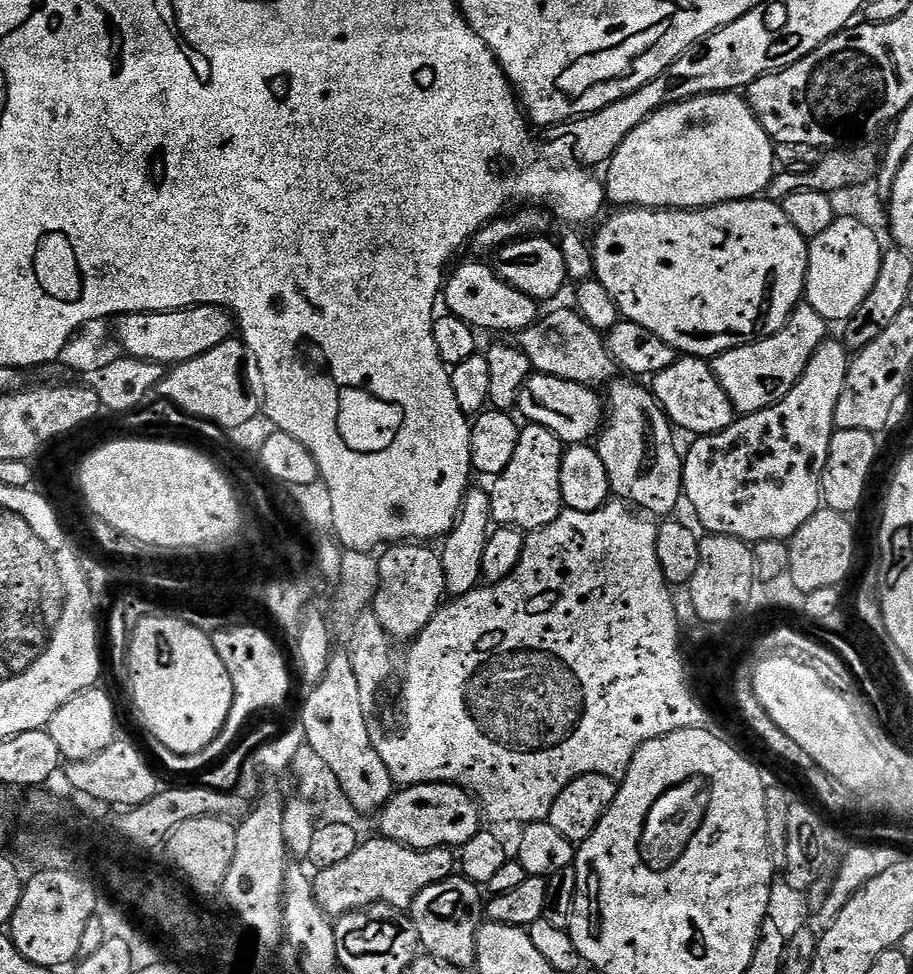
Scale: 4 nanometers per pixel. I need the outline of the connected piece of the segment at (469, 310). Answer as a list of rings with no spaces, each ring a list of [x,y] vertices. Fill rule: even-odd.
[[[464,264],[461,268],[453,267],[450,275],[447,277],[446,283],[442,289],[442,304],[444,304],[449,313],[457,316],[462,322],[472,325],[477,330],[485,328],[488,332],[509,332],[515,334],[526,330],[538,319],[537,301],[532,300],[526,294],[522,294],[518,290],[514,290],[514,286],[510,286],[506,281],[501,280],[491,267],[488,268],[484,264]]]

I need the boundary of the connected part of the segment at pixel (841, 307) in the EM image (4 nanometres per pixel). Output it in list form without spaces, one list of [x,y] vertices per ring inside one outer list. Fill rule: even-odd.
[[[850,217],[836,219],[828,229],[822,230],[822,234],[818,234],[808,245],[808,273],[804,283],[806,302],[810,306],[814,306],[814,310],[818,310],[818,314],[822,314],[822,318],[826,321],[843,322],[848,320],[854,314],[854,310],[858,310],[858,306],[862,306],[866,294],[870,294],[870,290],[874,290],[881,255],[878,238],[869,227],[862,226],[861,222]]]

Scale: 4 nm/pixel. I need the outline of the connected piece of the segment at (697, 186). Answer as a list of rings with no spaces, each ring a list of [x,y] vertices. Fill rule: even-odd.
[[[715,92],[695,96],[658,109],[642,126],[626,134],[622,146],[618,146],[606,165],[606,196],[616,206],[661,210],[695,210],[731,200],[750,200],[759,197],[774,179],[772,166],[777,161],[773,147],[773,140],[762,130],[743,95]]]

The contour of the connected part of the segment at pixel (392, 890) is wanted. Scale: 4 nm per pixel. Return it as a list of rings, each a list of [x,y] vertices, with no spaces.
[[[375,839],[361,842],[346,862],[321,868],[315,873],[312,882],[314,898],[329,918],[339,918],[375,904],[411,909],[412,903],[418,894],[422,894],[422,890],[426,890],[426,886],[447,880],[458,864],[450,848],[411,848],[393,840]]]

